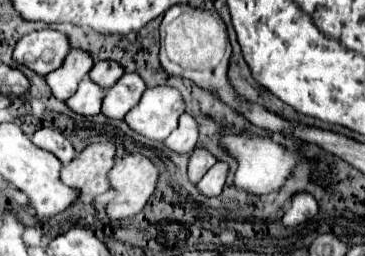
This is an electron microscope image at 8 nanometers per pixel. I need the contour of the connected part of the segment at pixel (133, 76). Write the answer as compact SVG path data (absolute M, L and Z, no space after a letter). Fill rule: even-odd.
M125 73L111 89L107 89L101 113L109 119L123 119L137 105L145 91L145 83L137 73Z

